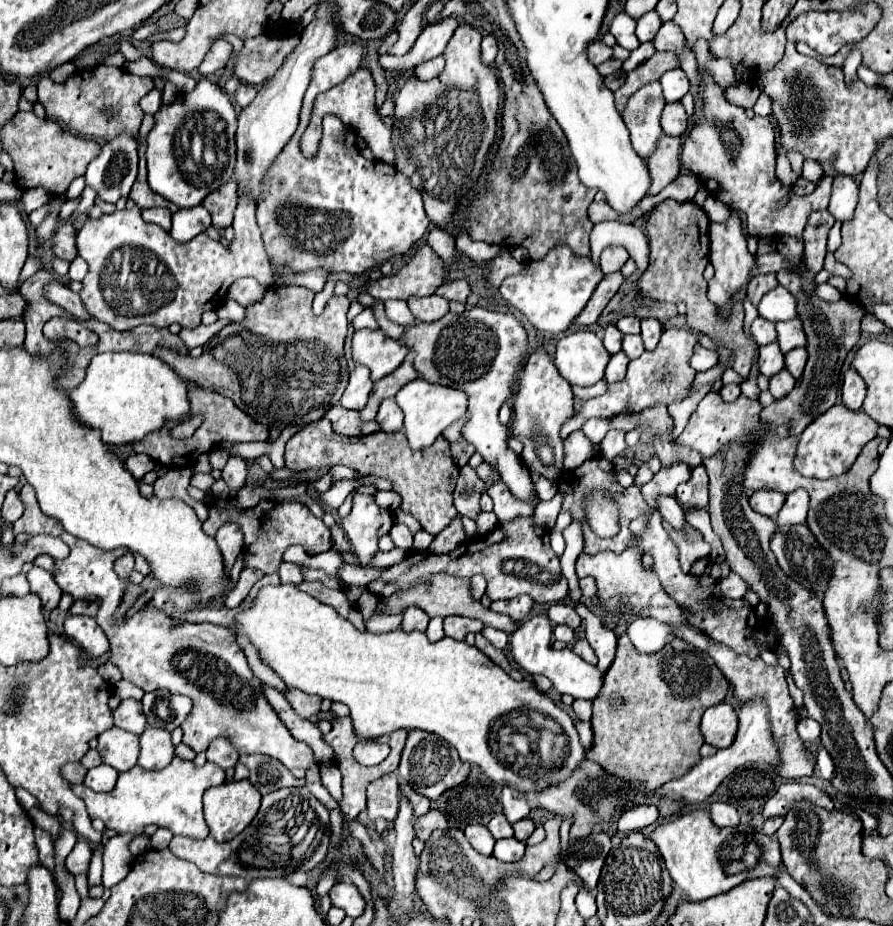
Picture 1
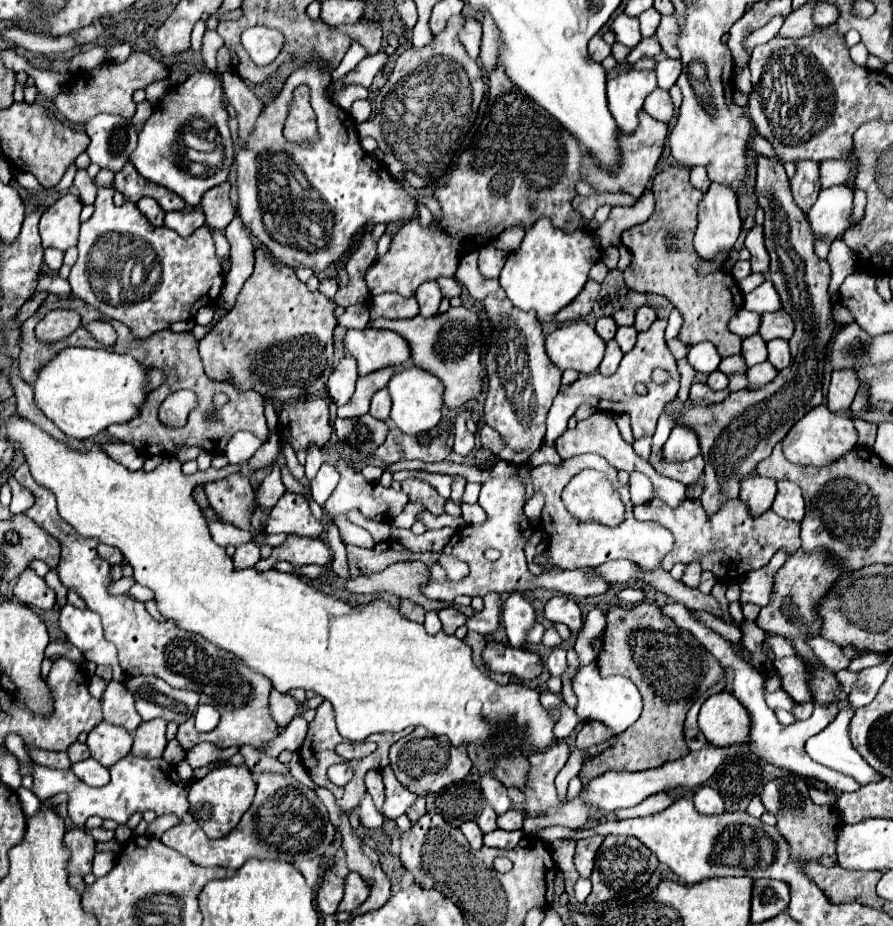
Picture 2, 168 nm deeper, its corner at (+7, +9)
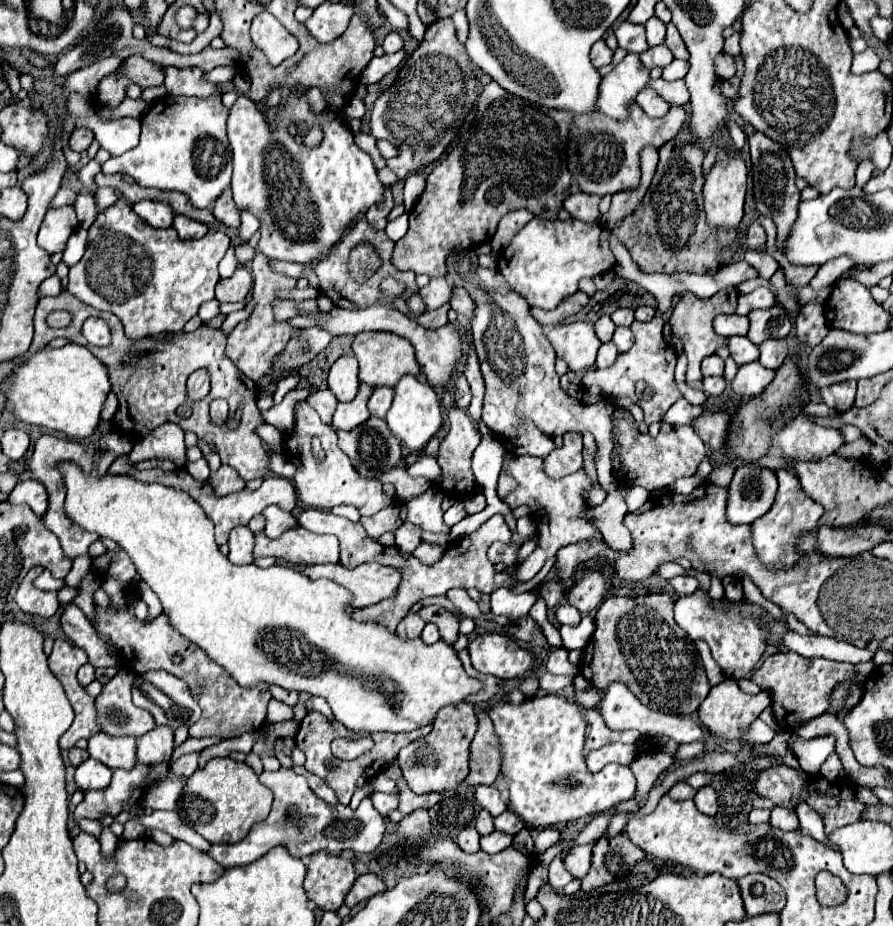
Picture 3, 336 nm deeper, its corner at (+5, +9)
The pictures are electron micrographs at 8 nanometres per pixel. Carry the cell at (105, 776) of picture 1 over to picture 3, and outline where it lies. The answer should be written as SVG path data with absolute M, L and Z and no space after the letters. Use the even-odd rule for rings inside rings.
M86 759L76 767L76 783L80 789L106 789L110 779L112 771L96 759Z

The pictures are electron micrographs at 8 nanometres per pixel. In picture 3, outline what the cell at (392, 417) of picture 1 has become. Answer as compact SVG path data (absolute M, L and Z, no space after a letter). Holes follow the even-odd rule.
M376 387L370 401L368 401L368 409L374 417L384 419L390 405L392 405L392 397L394 397L394 389L392 387Z

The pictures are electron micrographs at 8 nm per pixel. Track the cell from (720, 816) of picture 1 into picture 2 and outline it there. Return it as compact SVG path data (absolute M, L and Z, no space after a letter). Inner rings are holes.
M698 787L694 793L694 805L702 815L724 813L724 801L712 787Z

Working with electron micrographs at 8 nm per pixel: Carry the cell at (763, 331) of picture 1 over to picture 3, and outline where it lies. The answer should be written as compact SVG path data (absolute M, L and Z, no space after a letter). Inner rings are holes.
M718 315L714 319L714 331L724 337L734 337L734 335L746 335L748 333L748 319L742 315Z

